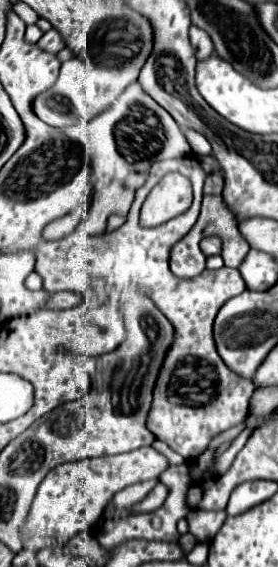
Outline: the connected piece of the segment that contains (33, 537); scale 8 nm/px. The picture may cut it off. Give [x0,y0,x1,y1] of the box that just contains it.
[25,446,167,550]

